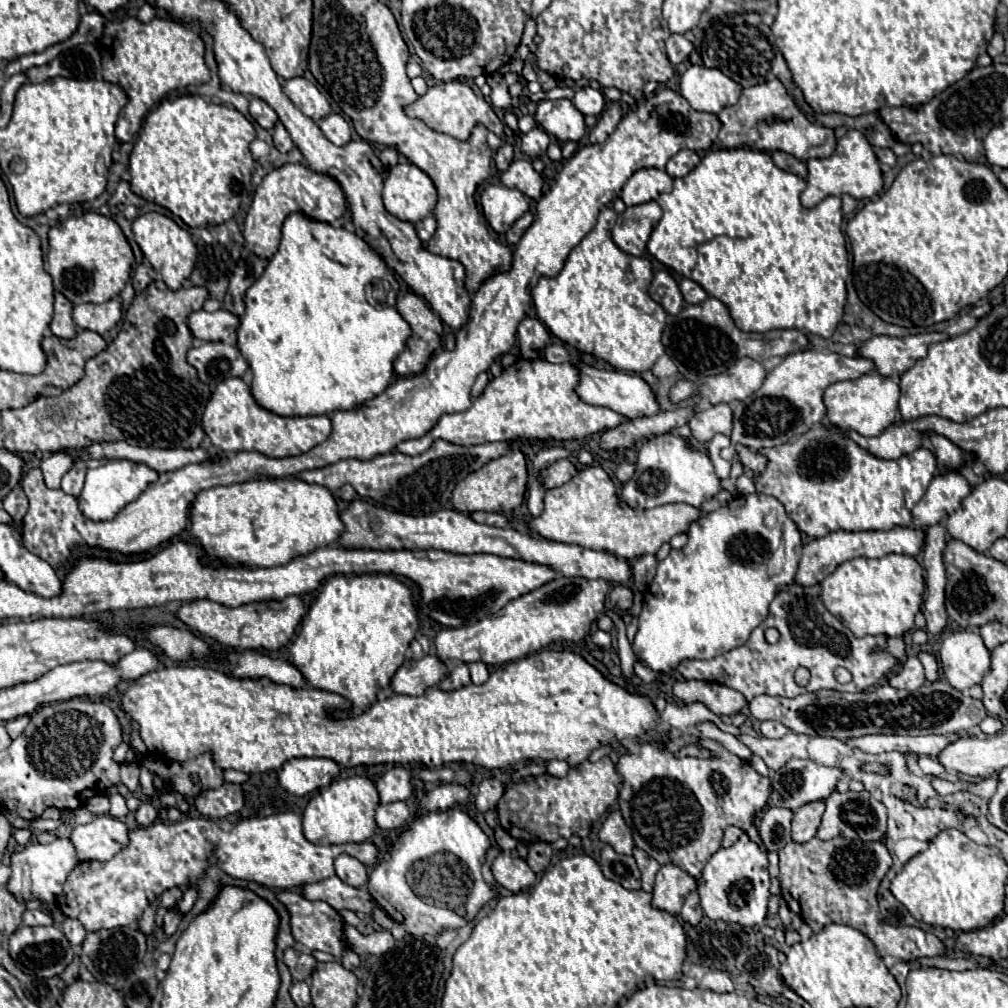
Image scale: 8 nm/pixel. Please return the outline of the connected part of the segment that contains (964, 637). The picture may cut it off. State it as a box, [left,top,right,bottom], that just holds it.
[939,631,991,691]

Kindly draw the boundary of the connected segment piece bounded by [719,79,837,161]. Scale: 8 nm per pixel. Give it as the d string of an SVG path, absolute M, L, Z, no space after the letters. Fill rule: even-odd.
M779 79L747 87L743 89L737 105L725 107L719 113L721 131L719 143L721 147L735 149L741 145L749 145L749 149L765 149L765 151L785 151L795 155L799 161L807 161L813 157L829 157L835 151L837 139L831 127L811 123L795 105L795 101L785 91Z

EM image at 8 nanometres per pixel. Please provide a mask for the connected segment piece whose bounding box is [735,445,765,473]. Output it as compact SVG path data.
M737 445L735 449L737 449L737 455L741 457L745 469L749 469L749 471L753 471L753 473L761 473L761 469L765 469L765 457L763 457L763 455L753 453L753 451L749 451L749 449L743 447L743 445Z

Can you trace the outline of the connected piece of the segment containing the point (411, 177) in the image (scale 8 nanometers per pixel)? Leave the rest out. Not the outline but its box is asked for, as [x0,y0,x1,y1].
[383,161,437,223]

